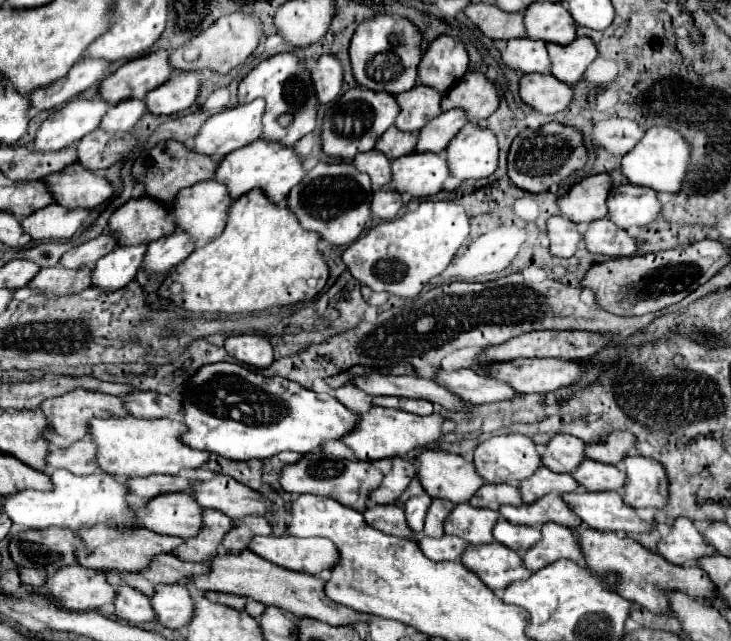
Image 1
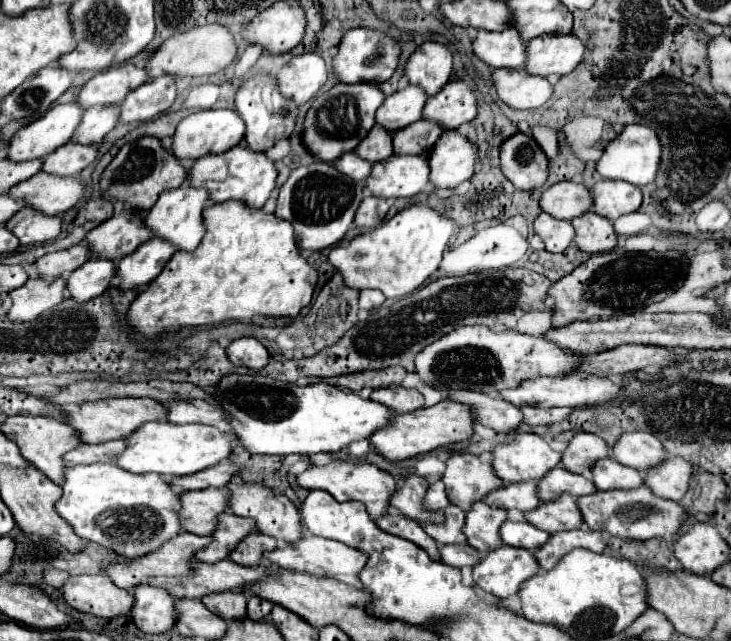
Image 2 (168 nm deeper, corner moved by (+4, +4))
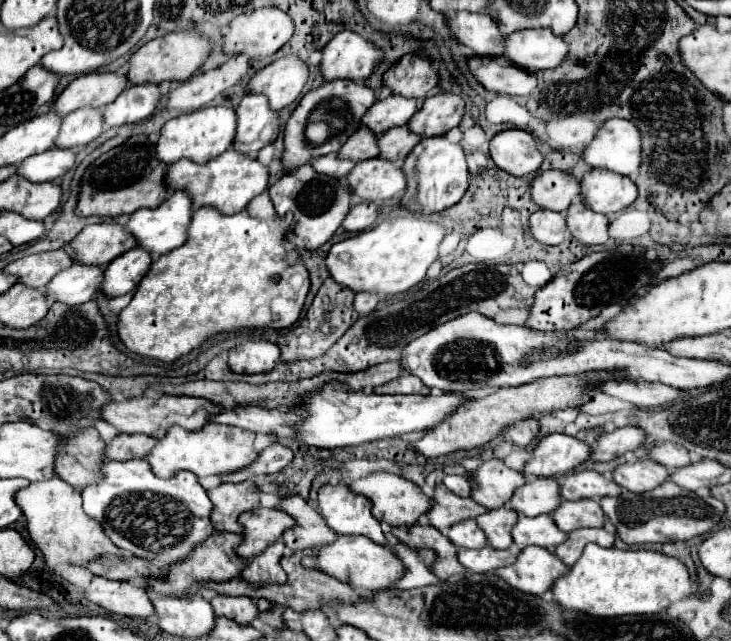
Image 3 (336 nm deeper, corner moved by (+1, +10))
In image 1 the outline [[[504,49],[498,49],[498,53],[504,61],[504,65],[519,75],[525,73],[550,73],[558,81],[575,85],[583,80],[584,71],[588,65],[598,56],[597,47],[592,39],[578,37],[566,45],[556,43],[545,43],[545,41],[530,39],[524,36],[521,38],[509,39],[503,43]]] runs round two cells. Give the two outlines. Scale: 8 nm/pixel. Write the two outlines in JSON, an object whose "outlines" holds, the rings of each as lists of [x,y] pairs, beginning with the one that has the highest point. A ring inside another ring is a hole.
{"outlines":[[[[521,38],[509,39],[503,43],[504,49],[498,49],[498,53],[504,61],[504,65],[519,75],[525,73],[548,73],[550,71],[550,59],[545,41]]],[[[578,37],[566,45],[546,43],[550,71],[558,81],[575,85],[583,80],[584,71],[598,56],[592,39]]]]}

